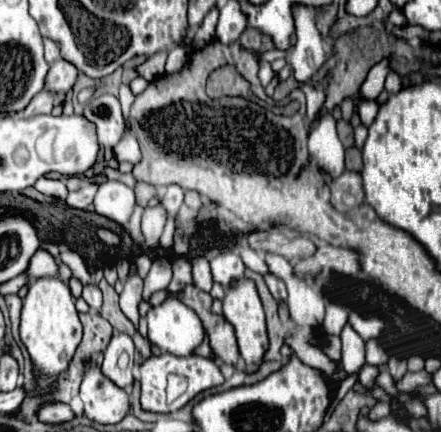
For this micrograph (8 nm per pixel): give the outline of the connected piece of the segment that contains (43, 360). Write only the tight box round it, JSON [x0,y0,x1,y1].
[20,278,82,392]

